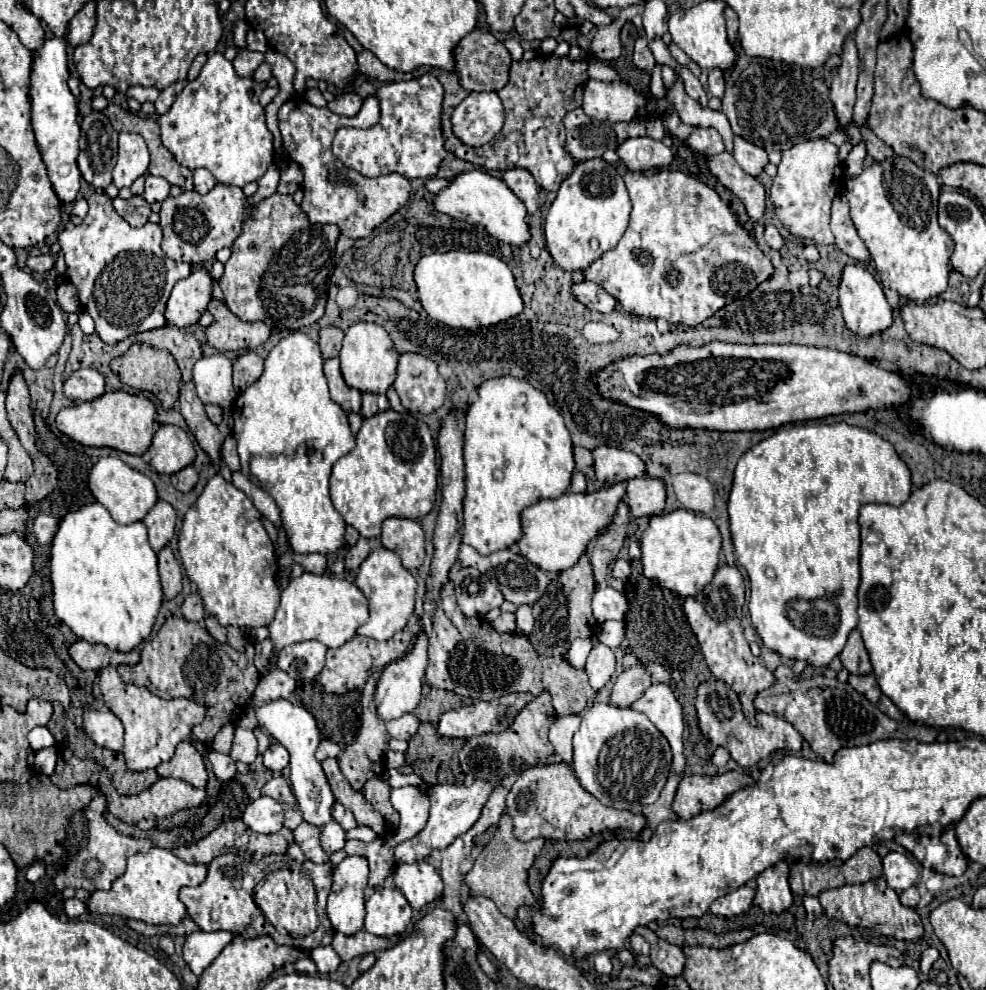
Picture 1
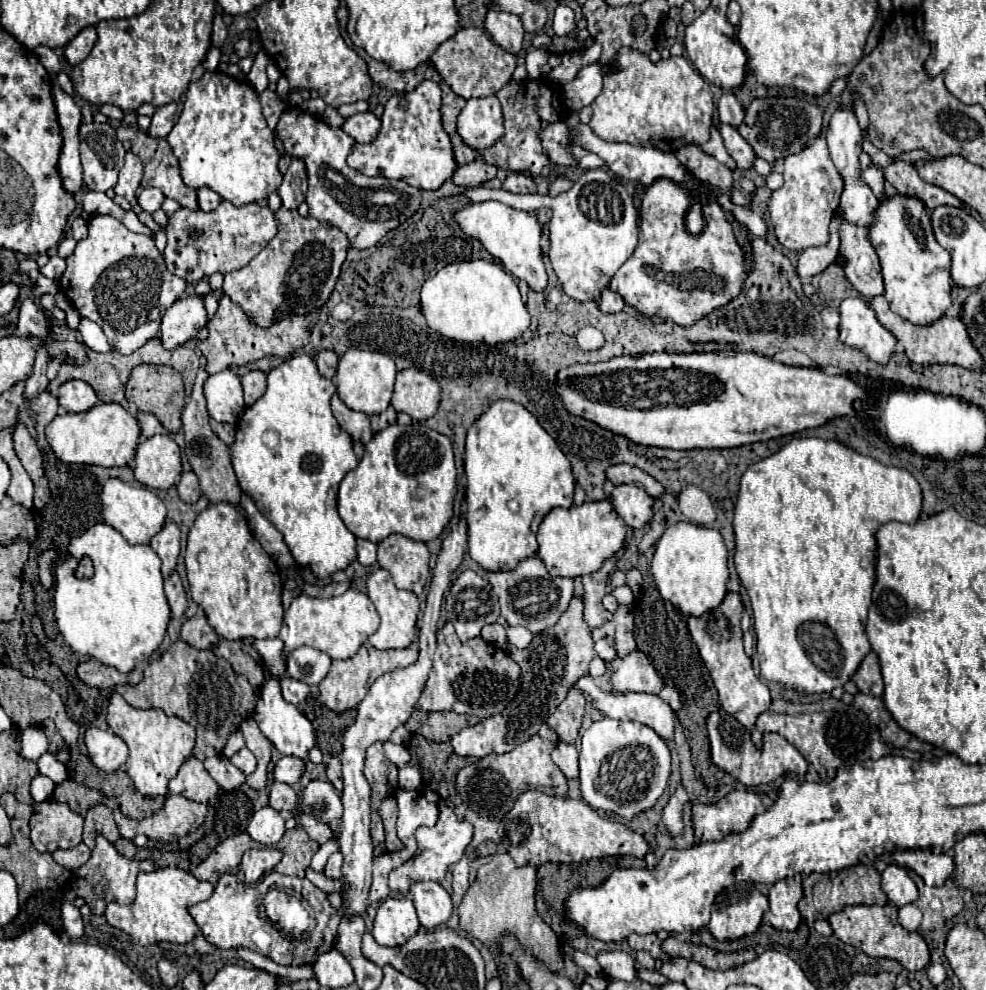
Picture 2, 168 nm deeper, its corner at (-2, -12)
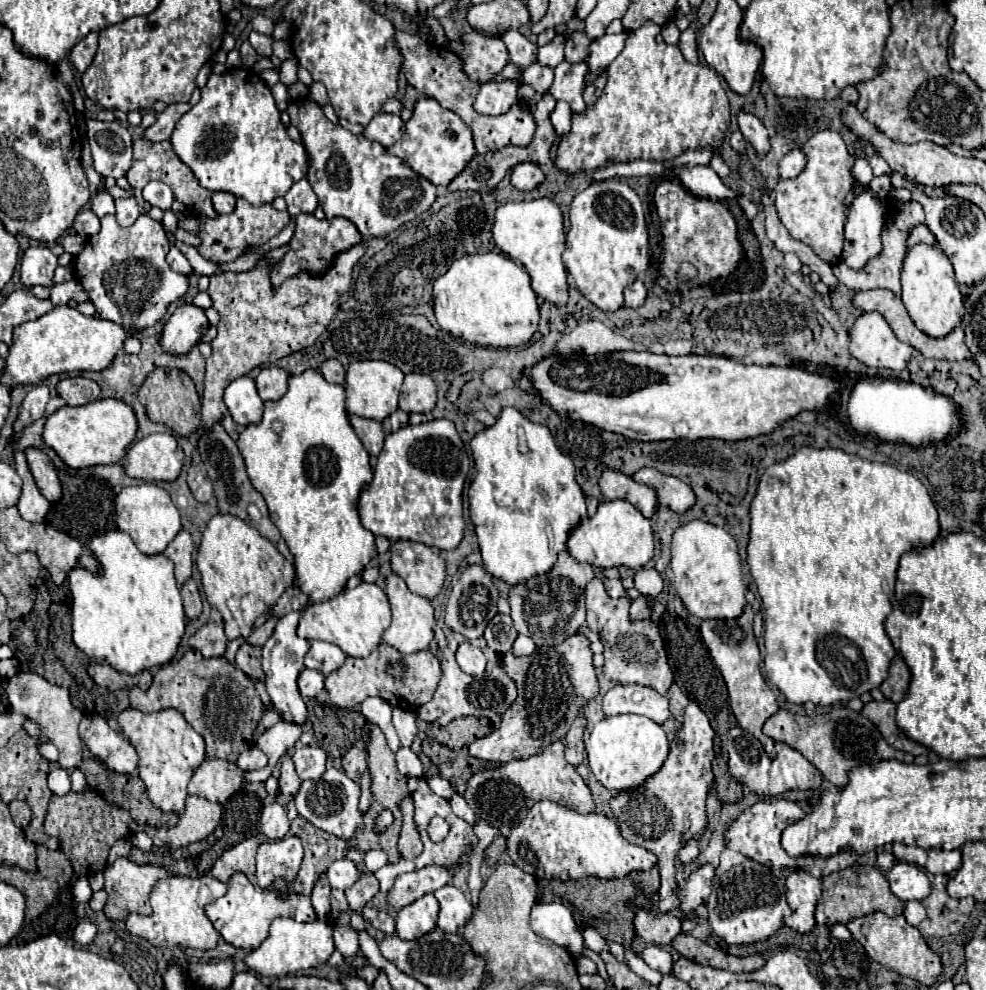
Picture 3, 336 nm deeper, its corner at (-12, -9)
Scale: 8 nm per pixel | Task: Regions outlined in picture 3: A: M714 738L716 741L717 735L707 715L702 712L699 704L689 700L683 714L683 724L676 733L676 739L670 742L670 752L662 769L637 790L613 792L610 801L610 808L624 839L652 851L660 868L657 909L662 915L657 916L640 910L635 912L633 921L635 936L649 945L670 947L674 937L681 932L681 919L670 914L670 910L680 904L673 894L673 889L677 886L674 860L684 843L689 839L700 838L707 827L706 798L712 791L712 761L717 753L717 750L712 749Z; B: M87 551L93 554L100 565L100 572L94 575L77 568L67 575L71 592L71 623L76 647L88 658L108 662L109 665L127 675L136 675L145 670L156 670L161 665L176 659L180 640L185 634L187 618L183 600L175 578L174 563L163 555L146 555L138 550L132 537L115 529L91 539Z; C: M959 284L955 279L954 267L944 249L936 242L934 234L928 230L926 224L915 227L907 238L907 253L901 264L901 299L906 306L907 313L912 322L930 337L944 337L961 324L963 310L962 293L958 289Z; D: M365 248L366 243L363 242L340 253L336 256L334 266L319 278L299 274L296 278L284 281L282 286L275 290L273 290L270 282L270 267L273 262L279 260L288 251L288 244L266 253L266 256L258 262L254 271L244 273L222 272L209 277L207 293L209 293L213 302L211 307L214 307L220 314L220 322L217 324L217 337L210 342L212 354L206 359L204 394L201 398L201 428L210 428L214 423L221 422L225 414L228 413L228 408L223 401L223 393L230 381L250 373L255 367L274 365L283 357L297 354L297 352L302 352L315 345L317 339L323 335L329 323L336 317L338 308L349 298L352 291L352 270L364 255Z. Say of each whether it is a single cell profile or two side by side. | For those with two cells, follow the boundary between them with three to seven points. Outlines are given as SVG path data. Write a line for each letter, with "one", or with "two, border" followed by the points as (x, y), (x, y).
A: one
B: one
C: two, border (937, 242), (932, 244), (917, 242), (907, 248)
D: one

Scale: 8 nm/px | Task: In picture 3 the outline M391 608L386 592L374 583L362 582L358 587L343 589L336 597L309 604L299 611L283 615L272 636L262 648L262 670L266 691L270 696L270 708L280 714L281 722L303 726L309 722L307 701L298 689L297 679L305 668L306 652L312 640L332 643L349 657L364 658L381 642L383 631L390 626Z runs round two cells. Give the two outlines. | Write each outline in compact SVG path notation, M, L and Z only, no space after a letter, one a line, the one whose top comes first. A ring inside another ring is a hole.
M362 582L358 587L343 589L332 599L303 608L297 635L309 642L327 641L340 647L346 656L364 658L381 642L383 631L390 623L391 608L386 592L374 583Z
M292 611L283 615L274 628L272 636L262 648L262 670L265 674L263 680L266 691L270 696L270 708L280 714L281 722L303 726L309 722L309 710L307 701L303 700L298 689L297 679L305 668L304 660L306 652L310 649L310 642L301 639L297 635L297 626L301 612Z

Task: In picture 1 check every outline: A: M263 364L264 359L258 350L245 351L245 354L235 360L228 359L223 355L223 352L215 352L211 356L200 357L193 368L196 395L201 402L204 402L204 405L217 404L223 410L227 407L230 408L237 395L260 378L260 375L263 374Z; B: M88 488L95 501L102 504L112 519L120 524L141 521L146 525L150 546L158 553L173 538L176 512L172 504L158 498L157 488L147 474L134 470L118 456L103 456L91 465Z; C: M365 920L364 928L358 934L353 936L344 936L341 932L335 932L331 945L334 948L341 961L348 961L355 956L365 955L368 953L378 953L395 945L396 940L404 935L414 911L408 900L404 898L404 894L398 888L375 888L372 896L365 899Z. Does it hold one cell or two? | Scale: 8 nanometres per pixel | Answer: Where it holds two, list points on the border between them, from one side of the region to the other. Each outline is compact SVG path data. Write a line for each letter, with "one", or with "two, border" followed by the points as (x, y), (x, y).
A: two, border (233, 360), (231, 376), (232, 384), (237, 394)
B: two, border (159, 499), (143, 516), (142, 520)
C: two, border (363, 930), (383, 937), (394, 938)

